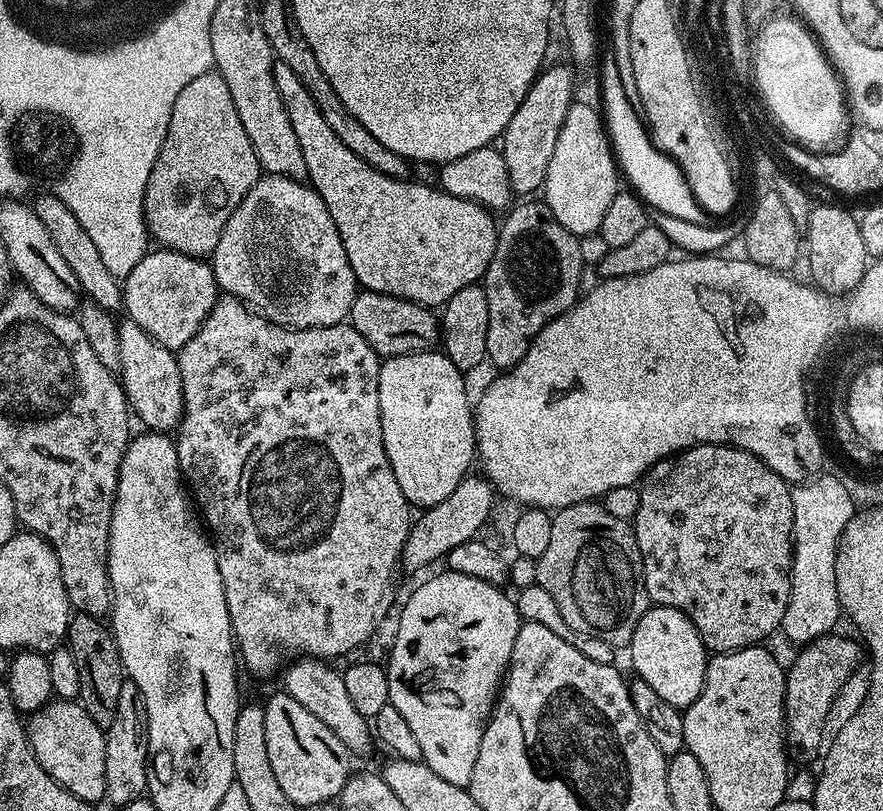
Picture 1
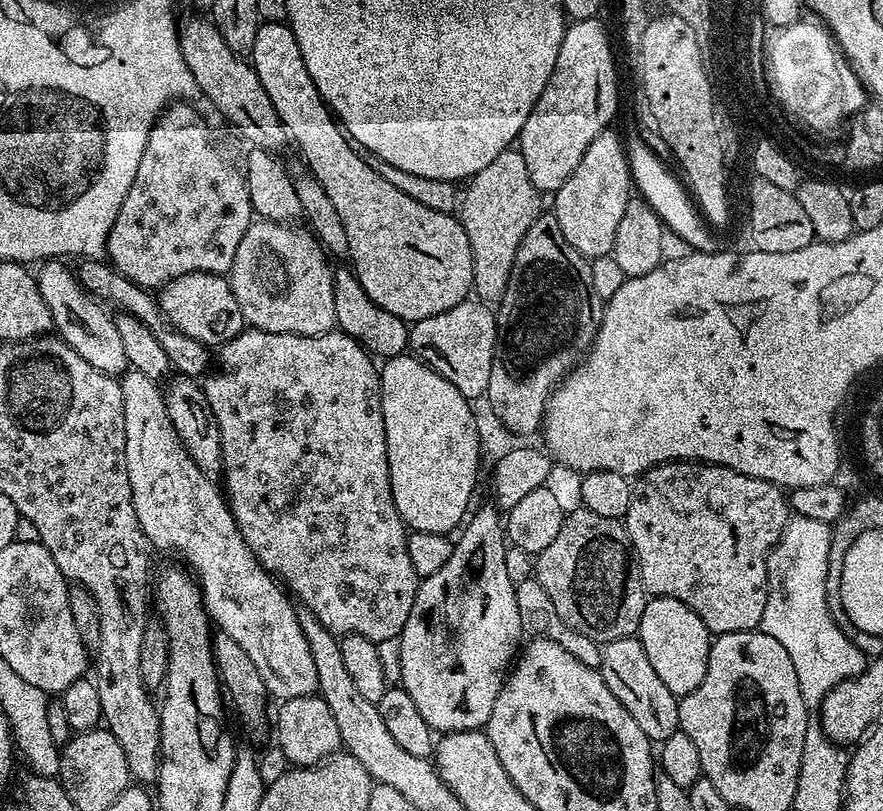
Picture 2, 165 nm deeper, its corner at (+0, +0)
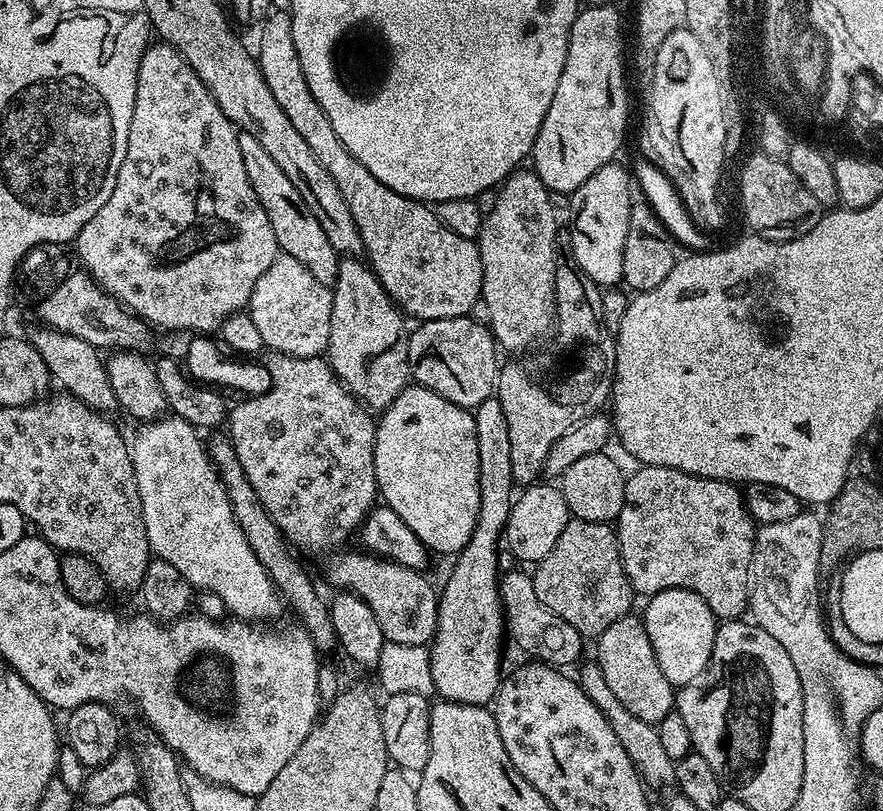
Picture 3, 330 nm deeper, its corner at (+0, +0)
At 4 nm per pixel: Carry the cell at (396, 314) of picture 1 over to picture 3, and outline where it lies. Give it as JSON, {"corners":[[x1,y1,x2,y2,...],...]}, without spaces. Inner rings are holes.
{"corners":[[240,132,238,150,242,150,242,162,246,162,246,178,250,178,250,186,254,186,254,194,258,194,262,210,266,210,266,218,270,218,270,226,274,226,274,238,281,253,302,262,302,266,314,274,318,283,329,286,333,284,336,281,337,253,332,251,318,218,310,214,310,206,302,202,302,194,298,194,290,178,286,178,286,173,274,163,274,158,266,154,262,142,258,142,254,134]]}

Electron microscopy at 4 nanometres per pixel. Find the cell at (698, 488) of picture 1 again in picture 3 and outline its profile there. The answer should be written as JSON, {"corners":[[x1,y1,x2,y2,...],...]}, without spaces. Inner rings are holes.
{"corners":[[647,466,637,467,637,472,627,477,624,482,624,501,622,510,614,521,616,537,620,543,620,553,622,554,622,566,626,570,626,578,632,583,633,593,642,594,641,597,647,598,658,594,667,588,685,588,691,592,696,592,710,606,710,610,716,615,717,621,741,619,750,608,750,589,752,586,752,559,756,549,756,534,758,525,753,520,748,508,744,505,743,491,733,481,715,480,705,476,695,476,682,470,674,470,666,466]]}

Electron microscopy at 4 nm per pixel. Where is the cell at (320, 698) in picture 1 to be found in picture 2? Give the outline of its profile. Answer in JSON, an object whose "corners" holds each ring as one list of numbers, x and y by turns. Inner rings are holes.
{"corners":[[131,370,125,371,119,377,119,382,126,418,126,474,130,478,134,514,138,514,138,522,149,545,153,549,161,548,164,552,177,552,184,556,183,563,199,583,200,593,204,596,204,608,208,611,211,623,246,650,247,657,257,666,265,682,269,697,276,699,277,696,277,701,283,702,313,695,318,689,318,670,314,670,314,657,310,654,306,634,302,634,302,626,298,626,293,601,272,573,266,571,252,555,250,546,246,546,236,520,228,509,227,499,217,485,217,489,212,485,213,477,198,470,190,454,186,454,170,422,161,385,146,378,146,374]]}

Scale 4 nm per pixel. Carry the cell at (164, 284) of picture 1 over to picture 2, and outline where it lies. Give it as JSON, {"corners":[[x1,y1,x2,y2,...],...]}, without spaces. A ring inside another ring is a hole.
{"corners":[[191,272,174,278,158,292,160,311,165,320,182,334,205,346,219,346,244,331,244,315,234,298,231,283,215,272]]}

